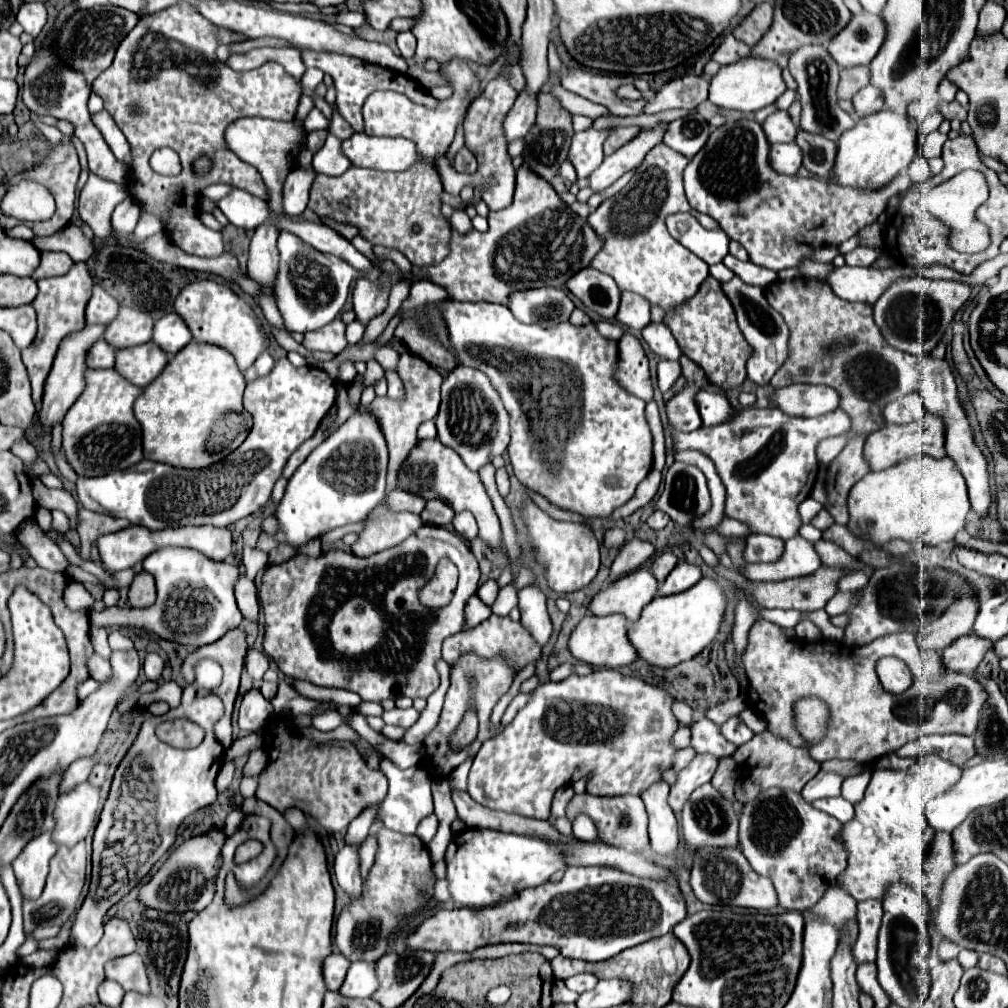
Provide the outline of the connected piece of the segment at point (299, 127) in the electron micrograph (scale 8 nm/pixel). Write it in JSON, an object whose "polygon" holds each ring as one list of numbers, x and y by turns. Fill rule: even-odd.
{"polygon":[[239,118,231,122,225,130,225,144,227,148,237,154,243,162,255,166,267,186,267,206,275,210,275,214,283,214,283,206,279,206,279,194,283,188,283,178,291,172,297,162,299,152,305,148,307,130,301,122,277,122,269,118]]}

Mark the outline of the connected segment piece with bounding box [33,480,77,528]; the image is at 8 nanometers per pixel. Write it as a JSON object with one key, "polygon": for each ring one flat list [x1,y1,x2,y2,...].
{"polygon":[[33,480,33,496,41,508,63,510,71,520,71,528,75,528,73,518,77,516,77,502,73,500,73,496,67,490,51,490,43,486,41,480]]}

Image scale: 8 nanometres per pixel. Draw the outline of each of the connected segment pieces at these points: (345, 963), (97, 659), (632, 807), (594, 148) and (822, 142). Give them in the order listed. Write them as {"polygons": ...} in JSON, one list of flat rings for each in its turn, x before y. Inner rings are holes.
{"polygons":[[[333,952,323,960,323,980,325,980,327,990,337,990,343,984,349,964,351,962,345,956,341,956,339,952]],[[93,654,93,656,89,658,87,666,89,666,91,678,95,678,95,680,101,682,101,684,107,682,107,680,113,676,113,670,111,670,111,666,109,666,109,660,107,660,107,658,101,658,101,656,97,656,97,654]],[[579,794,573,796,567,804,567,818,573,822,579,814,587,814,593,824,597,826,597,834,605,844,619,846,629,852,641,852,649,846,649,834,647,834,647,810,643,806,643,800,639,796,593,796,593,794]],[[589,128,585,132,577,132,573,136,571,148,569,148,569,160,573,162,577,176,587,178,601,162,603,162,603,142,609,136,611,128,595,130]],[[799,130,795,144,803,152,803,166,811,174,827,180,833,170,837,144,831,142,829,138,823,138,821,134,807,134,805,130]]]}

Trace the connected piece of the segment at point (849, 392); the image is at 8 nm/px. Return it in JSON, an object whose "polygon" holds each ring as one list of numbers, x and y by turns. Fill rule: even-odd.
{"polygon":[[793,278,791,282,775,280,765,288,765,296,769,304,783,314,791,330,791,356,783,364,781,372,771,378,769,384,773,388,795,382,827,384,835,388,839,392,839,408,851,416,855,432,865,436,885,426,881,412,893,396,919,390,919,358,893,350,883,340,873,322,873,310,869,304,843,302,827,282,815,278],[835,338,851,338,853,344,847,346,847,350,839,350,839,354,827,354,827,358,823,358,823,346,827,346,827,342,835,342]]}

